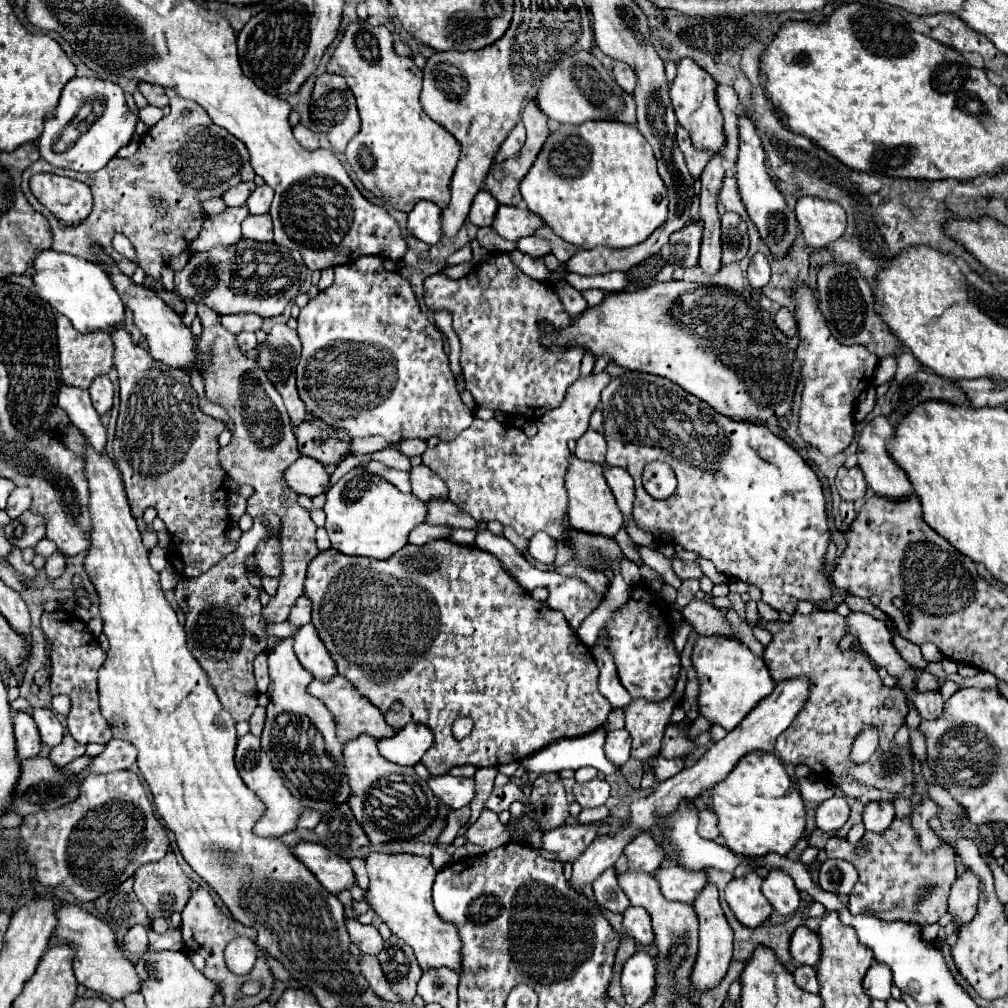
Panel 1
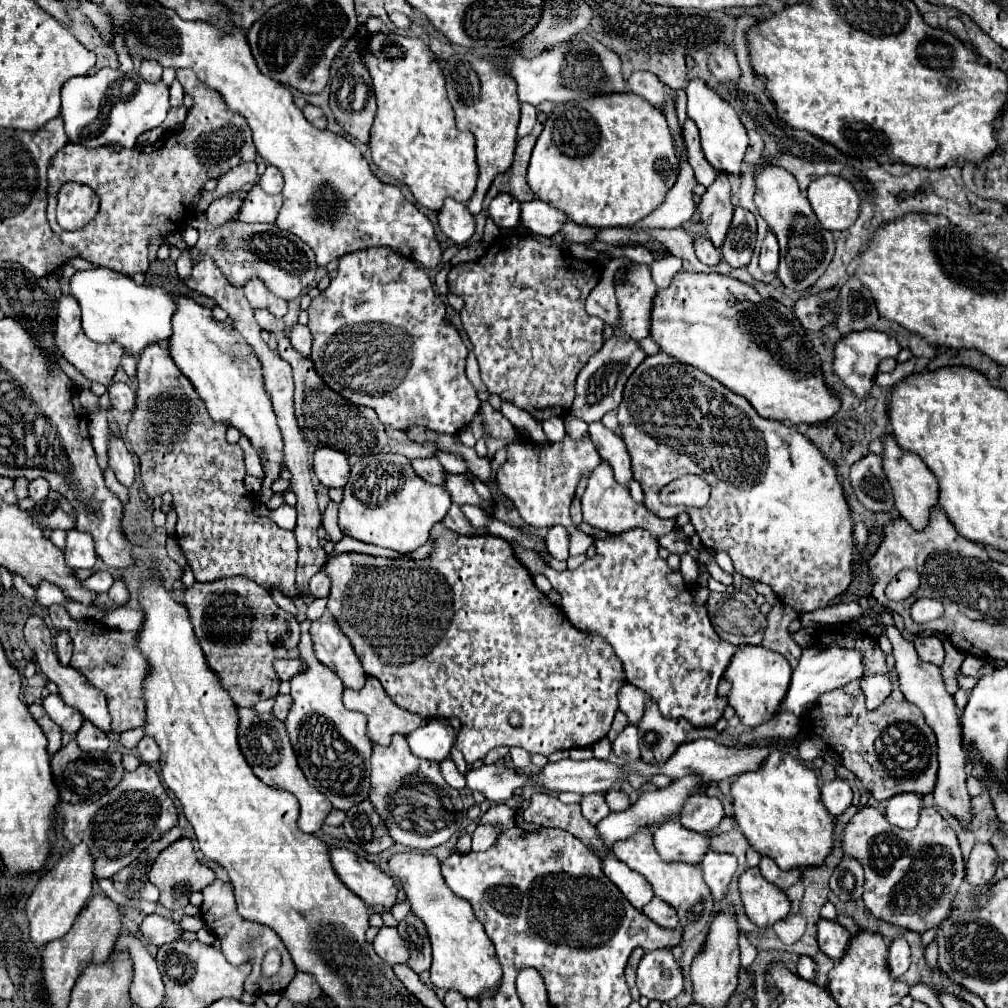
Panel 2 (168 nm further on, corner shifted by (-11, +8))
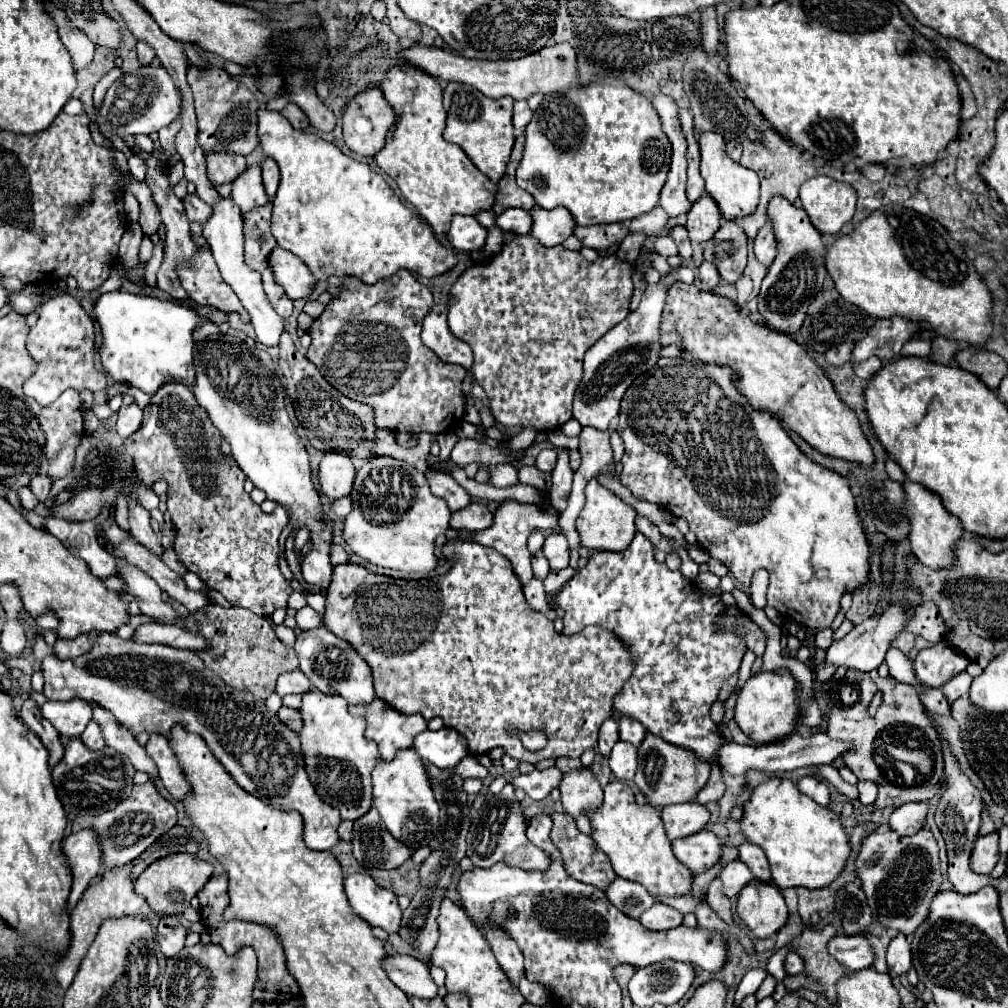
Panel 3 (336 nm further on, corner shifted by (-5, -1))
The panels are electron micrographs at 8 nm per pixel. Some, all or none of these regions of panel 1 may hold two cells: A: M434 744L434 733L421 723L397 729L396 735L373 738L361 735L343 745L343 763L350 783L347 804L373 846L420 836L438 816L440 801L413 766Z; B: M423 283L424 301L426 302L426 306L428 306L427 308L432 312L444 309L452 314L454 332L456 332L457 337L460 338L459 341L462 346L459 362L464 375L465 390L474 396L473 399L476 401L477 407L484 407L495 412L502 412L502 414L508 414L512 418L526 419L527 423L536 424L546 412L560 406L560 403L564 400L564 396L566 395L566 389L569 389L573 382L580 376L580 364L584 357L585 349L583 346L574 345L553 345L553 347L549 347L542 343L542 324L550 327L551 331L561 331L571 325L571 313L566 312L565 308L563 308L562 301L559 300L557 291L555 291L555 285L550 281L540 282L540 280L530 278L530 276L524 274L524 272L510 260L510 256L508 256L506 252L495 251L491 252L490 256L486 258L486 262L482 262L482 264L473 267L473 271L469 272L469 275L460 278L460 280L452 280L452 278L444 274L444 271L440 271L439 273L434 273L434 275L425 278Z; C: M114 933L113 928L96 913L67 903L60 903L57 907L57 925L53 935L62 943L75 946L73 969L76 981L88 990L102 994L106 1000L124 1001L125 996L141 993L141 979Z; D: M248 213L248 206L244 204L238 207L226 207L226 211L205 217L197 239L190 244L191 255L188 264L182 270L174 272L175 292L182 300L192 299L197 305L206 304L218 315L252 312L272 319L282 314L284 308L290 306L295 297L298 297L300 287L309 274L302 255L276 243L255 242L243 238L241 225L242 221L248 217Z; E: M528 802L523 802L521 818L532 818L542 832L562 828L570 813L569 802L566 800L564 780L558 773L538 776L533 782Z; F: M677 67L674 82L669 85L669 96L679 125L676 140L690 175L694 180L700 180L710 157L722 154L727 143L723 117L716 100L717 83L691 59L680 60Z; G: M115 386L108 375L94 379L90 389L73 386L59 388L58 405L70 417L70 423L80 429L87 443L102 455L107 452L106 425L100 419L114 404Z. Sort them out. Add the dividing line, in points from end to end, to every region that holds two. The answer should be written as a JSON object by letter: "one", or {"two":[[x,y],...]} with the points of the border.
{"A":{"two":[[377,739],[376,746],[382,755],[390,761],[412,767]]},"B":"one","C":"one","D":{"two":[[242,239],[239,239],[231,246],[215,246],[209,250],[193,251],[191,253]]},"E":"one","F":{"two":[[679,126],[681,125],[687,131],[690,141],[696,148],[706,151],[711,156]]},"G":{"two":[[89,389],[90,401],[100,415]]}}

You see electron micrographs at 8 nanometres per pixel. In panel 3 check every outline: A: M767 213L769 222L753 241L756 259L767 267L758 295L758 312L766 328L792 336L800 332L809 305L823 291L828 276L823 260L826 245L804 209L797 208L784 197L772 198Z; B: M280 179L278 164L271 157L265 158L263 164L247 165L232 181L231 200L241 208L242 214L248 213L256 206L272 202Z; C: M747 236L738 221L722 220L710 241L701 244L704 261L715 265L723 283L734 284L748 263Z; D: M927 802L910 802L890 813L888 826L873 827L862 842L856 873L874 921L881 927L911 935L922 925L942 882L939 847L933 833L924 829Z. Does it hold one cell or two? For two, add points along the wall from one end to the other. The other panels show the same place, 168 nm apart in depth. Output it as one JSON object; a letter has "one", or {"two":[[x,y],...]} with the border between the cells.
{"A":{"two":[[769,220],[776,239],[776,253],[768,268]]},"B":{"two":[[261,164],[262,184],[266,195],[271,200]]},"C":"one","D":{"two":[[887,826],[903,835],[912,835],[923,828]]}}

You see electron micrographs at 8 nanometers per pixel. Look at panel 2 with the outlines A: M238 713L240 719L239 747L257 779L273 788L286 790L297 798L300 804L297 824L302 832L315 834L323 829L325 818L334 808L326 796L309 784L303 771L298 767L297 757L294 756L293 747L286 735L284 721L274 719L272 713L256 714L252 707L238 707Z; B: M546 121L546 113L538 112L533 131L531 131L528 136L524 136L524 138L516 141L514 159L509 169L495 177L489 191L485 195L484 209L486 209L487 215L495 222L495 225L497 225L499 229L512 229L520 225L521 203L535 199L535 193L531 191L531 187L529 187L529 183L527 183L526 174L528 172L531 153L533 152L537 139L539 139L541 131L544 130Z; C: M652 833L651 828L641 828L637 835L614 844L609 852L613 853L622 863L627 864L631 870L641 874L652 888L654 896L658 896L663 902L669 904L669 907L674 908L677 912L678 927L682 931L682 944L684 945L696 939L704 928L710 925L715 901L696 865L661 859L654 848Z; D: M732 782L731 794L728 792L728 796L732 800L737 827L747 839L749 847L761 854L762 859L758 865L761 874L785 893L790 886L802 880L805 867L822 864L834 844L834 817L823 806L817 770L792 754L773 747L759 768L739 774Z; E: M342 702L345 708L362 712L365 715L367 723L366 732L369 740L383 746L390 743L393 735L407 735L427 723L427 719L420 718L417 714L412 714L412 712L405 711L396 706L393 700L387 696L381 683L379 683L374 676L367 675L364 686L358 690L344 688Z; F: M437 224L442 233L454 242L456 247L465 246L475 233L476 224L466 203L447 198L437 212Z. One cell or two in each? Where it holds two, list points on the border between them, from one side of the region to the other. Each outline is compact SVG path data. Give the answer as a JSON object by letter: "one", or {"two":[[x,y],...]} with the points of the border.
{"A":"one","B":{"two":[[520,203],[506,191],[500,191],[489,201],[487,209]]},"C":"one","D":{"two":[[762,857],[768,856],[782,869],[789,869],[793,866],[804,868]]},"E":"one","F":"one"}

